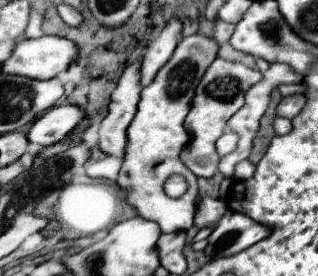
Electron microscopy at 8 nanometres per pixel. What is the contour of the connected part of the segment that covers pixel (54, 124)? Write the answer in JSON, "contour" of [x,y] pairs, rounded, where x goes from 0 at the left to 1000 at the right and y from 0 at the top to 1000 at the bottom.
{"contour":[[[173,380],[154,402],[142,402],[85,475],[91,518],[110,525],[167,525],[192,511],[255,431],[267,409],[236,380]]]}

